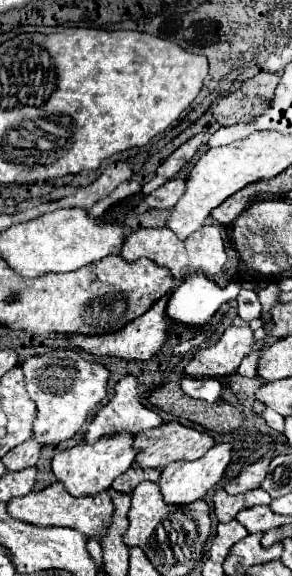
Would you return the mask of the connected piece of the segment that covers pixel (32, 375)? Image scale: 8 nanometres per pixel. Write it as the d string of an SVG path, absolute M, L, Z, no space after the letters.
M50 349L44 355L28 357L22 363L22 369L26 391L38 407L38 417L34 421L34 439L42 445L72 439L88 415L106 397L110 371L102 363L84 359L82 349Z

